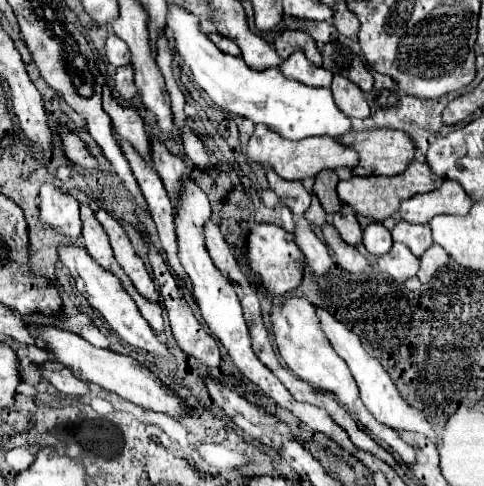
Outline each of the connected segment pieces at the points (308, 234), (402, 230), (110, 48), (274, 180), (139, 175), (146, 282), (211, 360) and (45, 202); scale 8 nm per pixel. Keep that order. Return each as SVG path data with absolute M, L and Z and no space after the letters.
M301 218L295 224L295 240L297 240L297 246L301 248L301 252L305 254L307 264L311 266L313 274L321 274L321 276L329 274L329 270L333 266L333 260L327 252L325 242L315 236L315 232L311 230L311 226L305 218Z
M397 222L391 230L393 242L405 244L415 256L421 256L431 244L431 228L427 224L409 224L409 222Z
M109 34L107 36L107 42L105 42L105 56L107 56L107 62L113 64L113 66L125 66L129 64L129 50L127 50L127 44L117 38L115 34Z
M273 170L267 172L267 180L269 180L269 188L281 198L281 202L285 206L291 208L293 214L299 214L301 216L309 208L311 194L305 190L305 186L299 180L295 180L295 182L283 180Z
M115 134L115 138L119 140L121 144L121 150L123 154L127 156L129 164L131 164L131 170L133 170L133 176L137 178L137 184L149 204L149 210L151 210L151 218L153 222L157 224L157 232L159 232L159 238L161 238L161 246L165 250L165 256L167 256L167 262L169 266L175 270L175 274L185 280L187 288L191 290L189 286L189 276L185 274L185 270L181 270L181 262L177 258L177 230L175 230L175 208L173 204L169 202L169 196L163 188L163 182L159 178L159 174L155 172L155 168L149 168L145 166L145 162L137 156L137 152L127 144L127 142L121 142L121 138Z
M99 210L95 216L101 222L101 226L107 230L111 248L115 252L115 260L125 270L125 274L131 278L137 292L143 298L149 298L149 302L159 302L159 294L155 290L155 284L153 284L151 276L147 274L147 268L145 268L143 260L135 254L135 250L133 250L133 246L127 238L125 230L121 228L121 224L111 214L107 214L105 210Z
M149 248L149 262L151 262L151 268L153 268L153 274L155 274L155 280L159 284L159 294L163 296L163 302L165 302L165 308L167 308L167 316L169 316L169 322L171 322L171 332L179 344L179 348L187 354L187 356L193 356L197 362L201 362L207 370L215 370L219 368L219 362L221 362L221 356L219 356L219 346L215 342L215 338L211 334L205 332L205 328L199 324L199 320L193 316L191 308L187 306L187 302L183 300L179 288L177 288L177 282L169 270L169 266L165 264L165 260L161 258L161 254L155 250L155 248Z
M43 184L39 192L41 200L41 222L49 224L55 234L65 236L69 244L81 240L81 220L79 220L79 202L55 188L53 184Z

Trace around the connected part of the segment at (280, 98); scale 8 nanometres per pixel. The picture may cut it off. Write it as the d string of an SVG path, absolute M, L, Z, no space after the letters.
M169 4L167 30L173 34L177 44L175 46L177 54L191 70L195 84L201 90L205 90L205 94L213 100L215 106L231 114L243 116L253 124L265 124L287 140L303 140L311 136L339 138L355 128L353 120L337 108L331 88L305 86L297 80L285 78L279 68L267 68L257 72L249 68L243 62L243 58L233 58L229 54L223 54L209 40L209 36L201 32L199 18L189 10L177 4Z

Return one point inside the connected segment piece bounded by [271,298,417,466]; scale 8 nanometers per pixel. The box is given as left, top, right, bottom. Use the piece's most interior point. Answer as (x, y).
(302, 343)

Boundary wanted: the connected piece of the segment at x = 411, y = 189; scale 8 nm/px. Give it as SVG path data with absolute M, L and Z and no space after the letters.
M413 160L405 172L395 174L395 176L367 176L367 178L353 176L351 180L339 182L337 184L337 194L345 204L349 204L355 210L355 214L361 214L361 216L373 218L377 222L383 222L385 218L389 218L397 212L401 200L411 198L413 194L419 194L419 192L435 190L435 188L441 186L441 182L443 180L437 178L425 162Z

